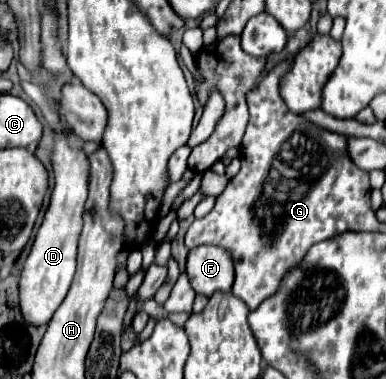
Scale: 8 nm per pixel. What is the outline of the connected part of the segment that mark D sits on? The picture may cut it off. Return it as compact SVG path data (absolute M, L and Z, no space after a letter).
M56 136L52 168L54 168L54 190L52 190L50 206L44 214L42 226L38 228L38 234L34 238L32 250L26 258L20 284L18 284L20 310L24 320L28 320L32 326L48 324L70 288L70 282L74 278L74 268L76 268L78 236L82 230L82 210L88 196L86 154L70 150L64 136Z

